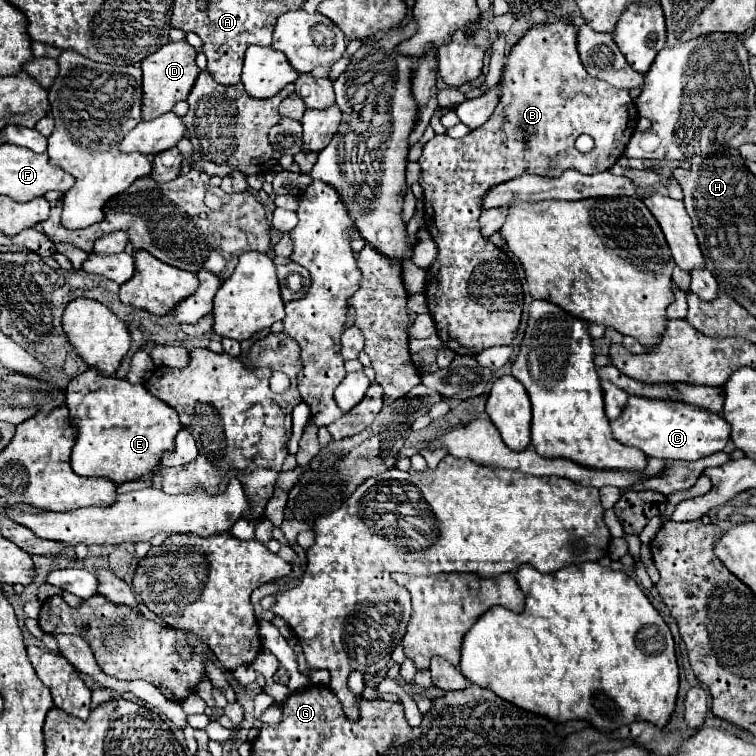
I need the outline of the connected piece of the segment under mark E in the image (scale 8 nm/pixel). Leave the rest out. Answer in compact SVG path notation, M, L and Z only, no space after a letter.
M89 368L87 372L71 378L67 390L65 390L65 402L67 402L67 408L69 408L69 418L71 418L71 424L73 428L77 430L75 434L75 446L73 446L73 452L71 452L71 466L75 470L75 474L81 474L81 476L105 476L109 478L111 482L115 484L121 484L121 482L129 482L129 480L135 480L139 476L143 476L145 472L153 472L157 466L159 466L159 460L161 460L161 454L167 452L167 450L173 450L175 448L175 436L177 432L181 430L181 424L179 424L179 416L173 408L169 408L165 402L157 400L155 396L149 396L149 392L141 386L141 384L131 384L127 380L121 380L121 378L115 378L115 376L103 376L101 372L97 372L95 368Z

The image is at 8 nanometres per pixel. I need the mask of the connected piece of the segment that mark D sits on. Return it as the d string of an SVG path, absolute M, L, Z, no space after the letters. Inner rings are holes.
M167 42L163 48L153 52L141 62L143 70L143 120L153 120L165 112L169 112L175 102L185 100L199 76L199 68L195 64L197 50L187 42Z

